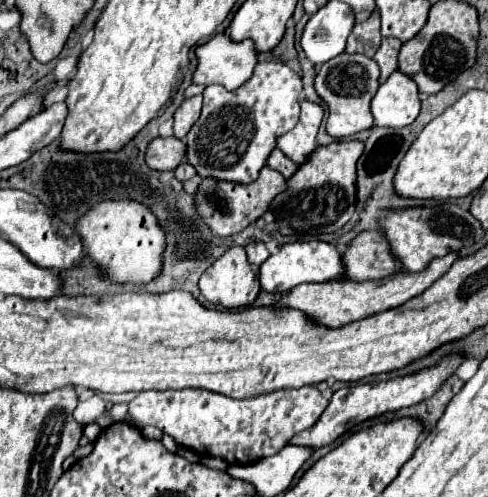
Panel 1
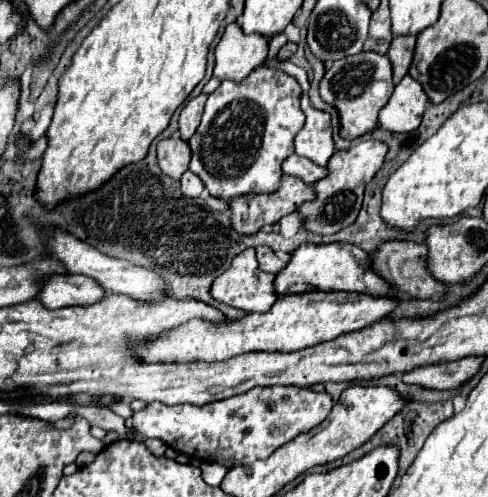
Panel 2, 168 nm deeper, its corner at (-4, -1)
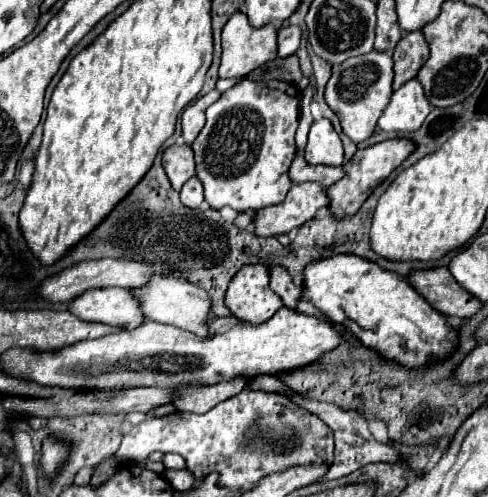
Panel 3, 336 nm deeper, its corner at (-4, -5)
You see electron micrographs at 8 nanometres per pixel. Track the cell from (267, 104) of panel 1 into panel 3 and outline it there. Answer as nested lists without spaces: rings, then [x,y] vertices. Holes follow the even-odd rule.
[[[241,78],[207,108],[207,122],[191,148],[195,152],[197,178],[203,182],[205,200],[211,208],[231,206],[237,212],[247,212],[283,202],[293,186],[287,170],[295,156],[299,100],[301,92],[295,84]]]

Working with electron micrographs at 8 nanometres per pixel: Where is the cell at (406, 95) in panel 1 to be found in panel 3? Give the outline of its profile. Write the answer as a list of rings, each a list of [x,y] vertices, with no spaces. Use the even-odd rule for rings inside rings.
[[[413,78],[393,92],[377,124],[385,132],[415,132],[429,112],[431,104],[423,94],[423,86]]]

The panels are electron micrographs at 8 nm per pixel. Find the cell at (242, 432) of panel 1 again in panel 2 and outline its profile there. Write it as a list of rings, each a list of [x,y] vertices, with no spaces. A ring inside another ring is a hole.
[[[257,386],[245,394],[207,406],[167,406],[151,402],[145,410],[133,414],[133,430],[139,440],[157,438],[181,454],[233,468],[237,464],[253,464],[255,460],[269,458],[279,446],[317,428],[329,416],[331,408],[333,402],[327,392],[313,392],[297,386]]]

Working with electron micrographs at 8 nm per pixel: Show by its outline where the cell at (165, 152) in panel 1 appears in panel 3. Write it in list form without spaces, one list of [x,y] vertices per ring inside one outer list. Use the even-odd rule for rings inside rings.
[[[173,144],[163,152],[163,168],[175,190],[181,190],[185,180],[195,174],[193,150],[187,144]]]

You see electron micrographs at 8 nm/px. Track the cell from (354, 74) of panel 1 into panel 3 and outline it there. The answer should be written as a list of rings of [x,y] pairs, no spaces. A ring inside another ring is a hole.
[[[369,52],[333,66],[333,74],[325,88],[327,106],[339,116],[343,132],[353,142],[363,142],[373,134],[379,116],[383,114],[393,94],[393,60],[383,52]]]

